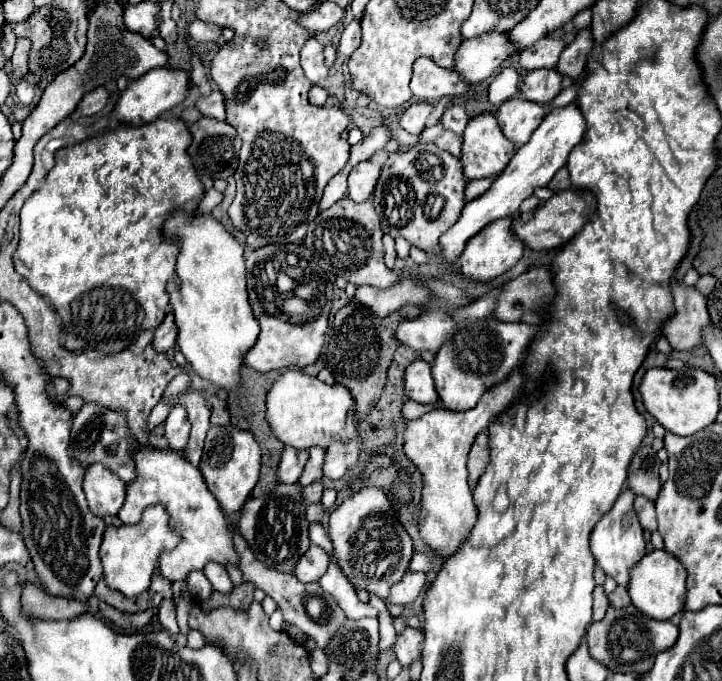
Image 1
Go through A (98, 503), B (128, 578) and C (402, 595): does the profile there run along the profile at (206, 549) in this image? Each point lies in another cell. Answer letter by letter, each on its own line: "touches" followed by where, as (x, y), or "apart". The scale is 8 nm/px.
A: touches (124, 499)
B: touches (170, 524)
C: apart

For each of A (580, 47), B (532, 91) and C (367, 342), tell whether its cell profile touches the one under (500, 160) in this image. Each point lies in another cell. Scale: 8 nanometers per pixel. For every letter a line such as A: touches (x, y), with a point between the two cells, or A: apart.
A: apart
B: apart
C: apart

